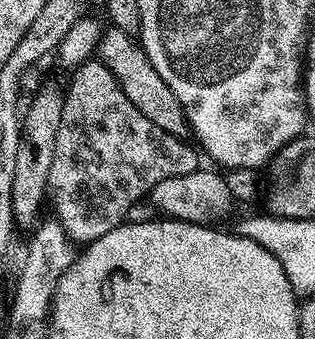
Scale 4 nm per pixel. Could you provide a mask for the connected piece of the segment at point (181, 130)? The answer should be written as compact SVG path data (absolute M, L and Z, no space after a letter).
M108 27L97 52L101 63L109 67L123 86L127 98L135 102L135 110L139 110L139 114L147 114L147 118L151 118L151 122L155 122L155 126L167 134L182 138L190 135L189 119L185 116L185 108L179 98L175 98L175 90L171 90L171 86L159 78L159 70L151 66L151 58L147 58L144 48L135 43L134 37L118 28Z

